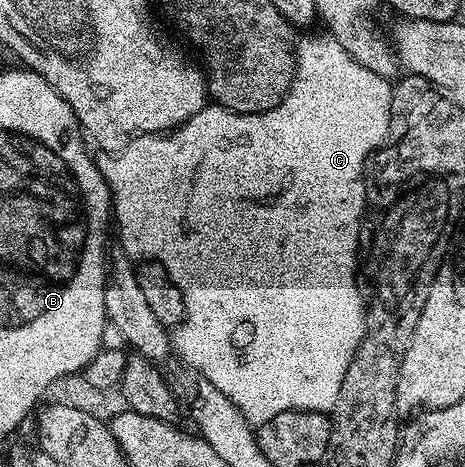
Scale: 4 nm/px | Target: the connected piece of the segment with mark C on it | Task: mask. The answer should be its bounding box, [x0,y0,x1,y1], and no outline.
[96,34,393,428]

